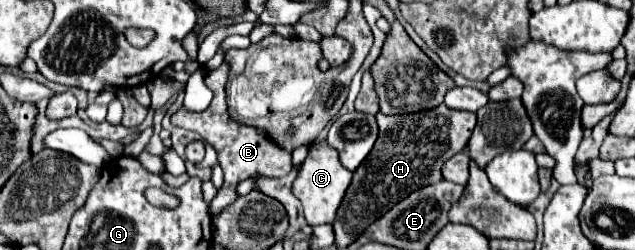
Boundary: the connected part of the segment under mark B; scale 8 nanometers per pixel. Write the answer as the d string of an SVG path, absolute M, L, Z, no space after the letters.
M223 61L221 67L217 67L217 69L213 69L205 75L205 85L213 91L213 101L205 111L191 113L187 109L179 109L171 117L173 125L185 127L189 131L195 131L195 133L203 135L203 139L217 151L217 159L219 159L219 165L223 167L225 181L221 185L219 193L215 195L215 199L211 201L211 215L217 215L219 211L223 211L227 205L231 205L239 197L237 195L237 185L243 179L249 179L255 173L261 173L265 177L283 177L293 169L291 153L287 149L281 149L281 145L277 145L277 141L269 141L269 137L265 137L265 133L261 133L261 129L253 129L249 125L235 123L229 117L227 101L225 101L225 85L227 85L229 69L231 69L231 65L227 61Z

